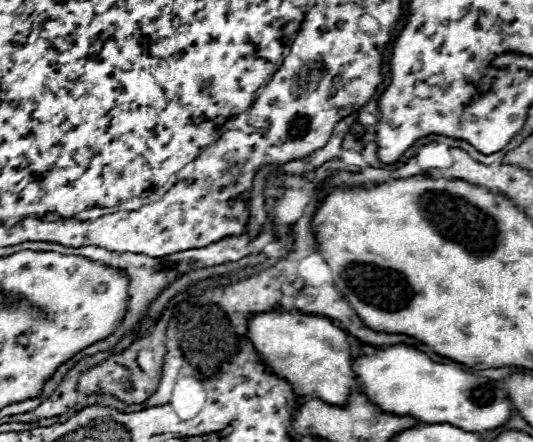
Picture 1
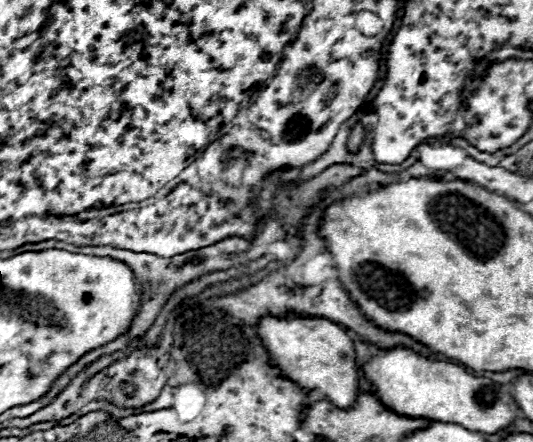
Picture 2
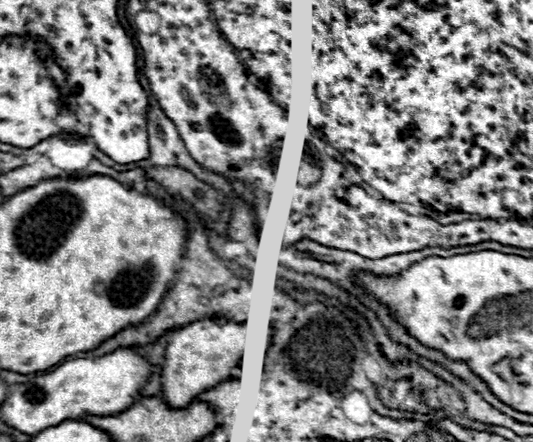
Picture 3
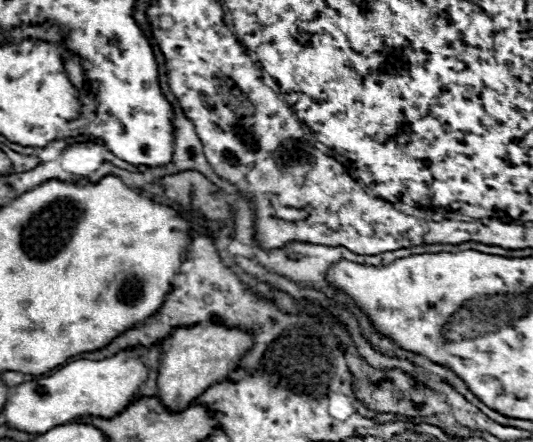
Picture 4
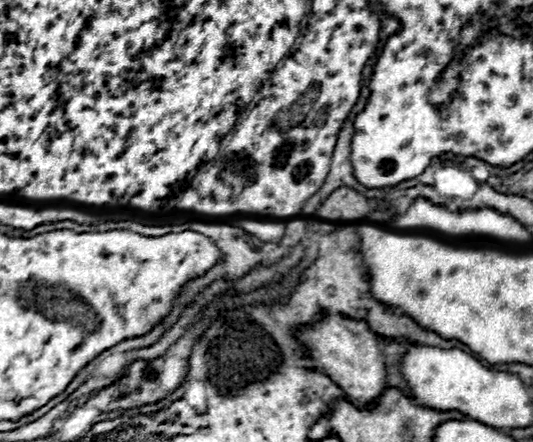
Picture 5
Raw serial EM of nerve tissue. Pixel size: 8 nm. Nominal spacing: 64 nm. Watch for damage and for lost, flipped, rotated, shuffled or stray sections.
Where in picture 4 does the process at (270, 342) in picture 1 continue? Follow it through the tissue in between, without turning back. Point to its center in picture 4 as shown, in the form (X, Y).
(198, 357)

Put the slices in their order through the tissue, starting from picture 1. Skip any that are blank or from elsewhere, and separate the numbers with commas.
1, 2, 3, 4, 5

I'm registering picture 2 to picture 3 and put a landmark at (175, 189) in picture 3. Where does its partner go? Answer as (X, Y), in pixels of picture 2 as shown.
(341, 191)

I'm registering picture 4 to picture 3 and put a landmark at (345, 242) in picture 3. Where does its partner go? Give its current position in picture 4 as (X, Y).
(338, 241)

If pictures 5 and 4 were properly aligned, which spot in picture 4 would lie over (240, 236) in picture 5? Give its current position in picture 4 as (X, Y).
(293, 254)

